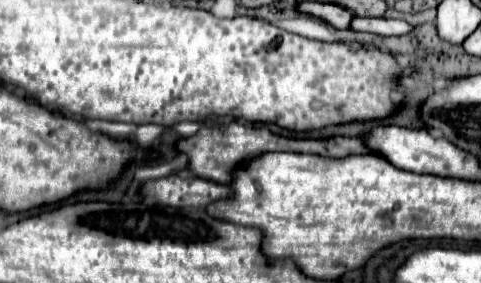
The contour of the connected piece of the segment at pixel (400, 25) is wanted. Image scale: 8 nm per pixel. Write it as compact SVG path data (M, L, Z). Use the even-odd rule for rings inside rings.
M353 18L353 30L371 32L379 36L405 36L413 30L411 24L403 20L389 20L389 18Z

